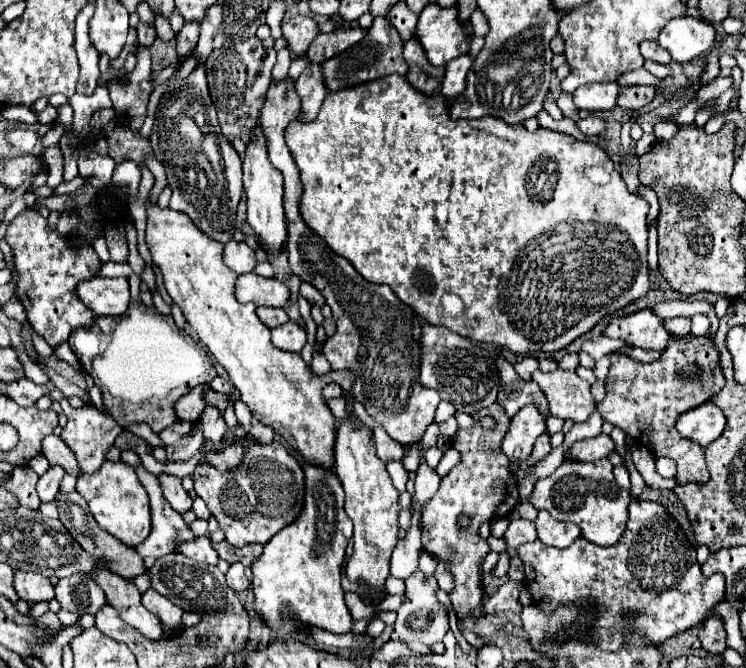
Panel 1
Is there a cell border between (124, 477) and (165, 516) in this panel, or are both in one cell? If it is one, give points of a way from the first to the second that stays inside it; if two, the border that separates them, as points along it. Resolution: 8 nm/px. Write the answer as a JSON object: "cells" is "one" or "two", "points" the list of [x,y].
{"cells":"two","points":[[134,467],[134,472],[137,474],[142,488],[145,488],[146,496],[149,496],[152,519],[149,537],[135,548]]}

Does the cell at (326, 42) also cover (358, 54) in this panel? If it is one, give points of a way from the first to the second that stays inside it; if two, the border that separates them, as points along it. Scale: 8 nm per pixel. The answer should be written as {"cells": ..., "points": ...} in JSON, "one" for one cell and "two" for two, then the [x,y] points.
{"cells":"two","points":[[320,64],[359,43],[367,35],[367,30]]}

